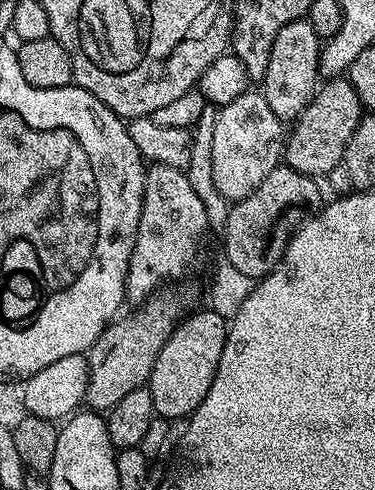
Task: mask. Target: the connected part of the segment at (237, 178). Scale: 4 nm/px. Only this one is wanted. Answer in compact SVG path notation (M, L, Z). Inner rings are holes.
M247 90L240 98L223 105L210 136L210 174L217 192L228 202L237 202L254 192L272 169L279 165L284 150L284 126L272 108L268 105L265 96L258 90Z

